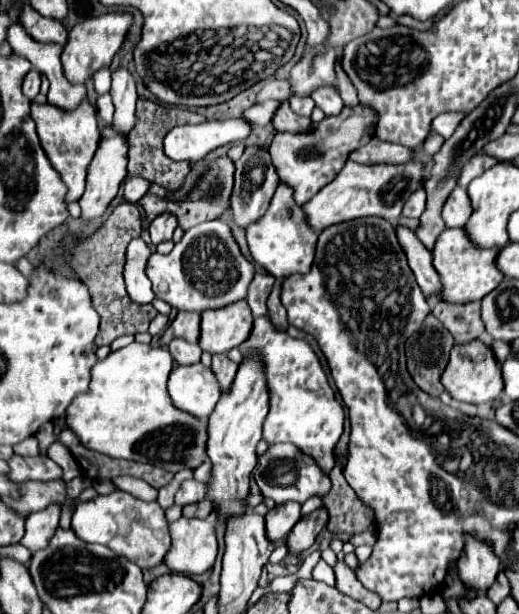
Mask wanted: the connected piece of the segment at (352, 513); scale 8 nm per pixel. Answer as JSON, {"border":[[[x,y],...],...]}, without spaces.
{"border":[[[349,418],[344,424],[344,435],[338,441],[338,461],[330,473],[332,489],[326,495],[326,509],[330,509],[330,523],[328,529],[332,533],[348,533],[358,535],[374,527],[374,513],[370,507],[358,501],[356,493],[344,479],[344,465],[348,461],[348,441],[350,441],[351,426]]]}

